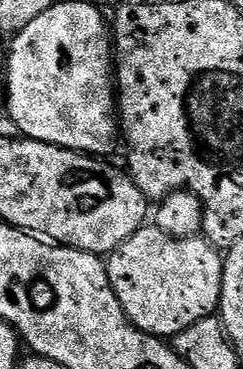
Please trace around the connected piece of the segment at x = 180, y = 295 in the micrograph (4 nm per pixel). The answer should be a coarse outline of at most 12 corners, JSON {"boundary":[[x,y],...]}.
{"boundary":[[146,225],[107,266],[125,315],[158,339],[218,314],[225,260]]}

